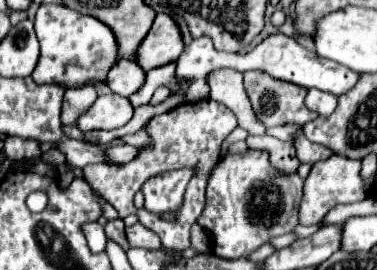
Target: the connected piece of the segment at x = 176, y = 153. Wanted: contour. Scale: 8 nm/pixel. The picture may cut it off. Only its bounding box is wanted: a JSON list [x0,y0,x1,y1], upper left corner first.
[84,100,236,250]

